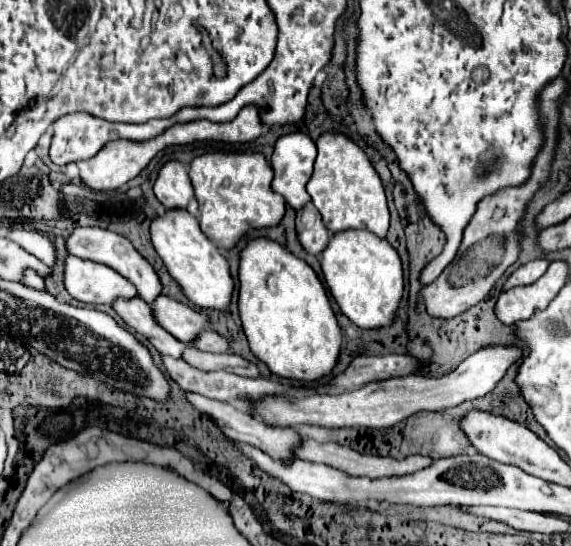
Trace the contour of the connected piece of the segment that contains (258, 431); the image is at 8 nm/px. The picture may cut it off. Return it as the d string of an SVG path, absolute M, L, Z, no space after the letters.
M186 391L186 399L188 399L188 403L190 403L194 409L198 409L198 411L200 411L202 415L206 415L208 419L212 419L212 421L216 423L216 427L220 427L222 433L224 433L226 437L230 437L232 441L250 443L250 445L254 445L254 447L266 451L270 457L276 457L276 459L278 459L278 457L282 457L282 459L294 457L294 445L300 443L300 441L298 441L300 435L298 435L292 427L284 427L284 429L280 429L280 427L268 427L268 425L262 423L260 419L254 419L252 415L248 415L248 413L236 409L234 405L230 405L230 403L226 403L226 401L214 401L214 399L202 397L202 395L198 395L198 393Z

